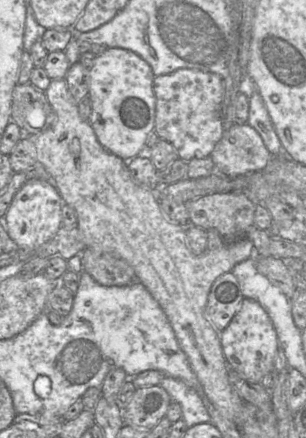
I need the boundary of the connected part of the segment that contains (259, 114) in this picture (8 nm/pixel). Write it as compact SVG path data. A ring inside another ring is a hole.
M258 89L249 98L249 117L247 124L259 133L272 156L277 156L282 152L282 144L276 133L265 101Z

